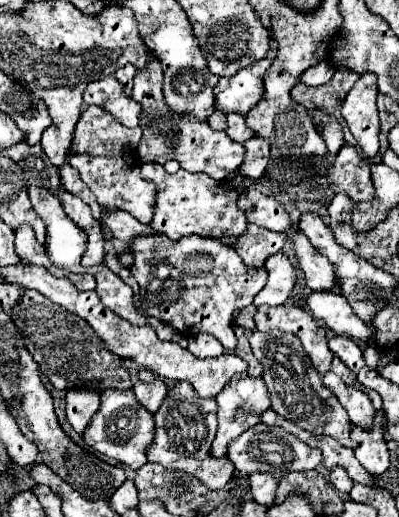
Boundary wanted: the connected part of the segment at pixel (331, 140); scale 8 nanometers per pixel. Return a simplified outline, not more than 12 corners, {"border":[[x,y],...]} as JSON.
{"border":[[309,111],[329,153],[337,155],[345,145],[341,125],[325,111]]}

